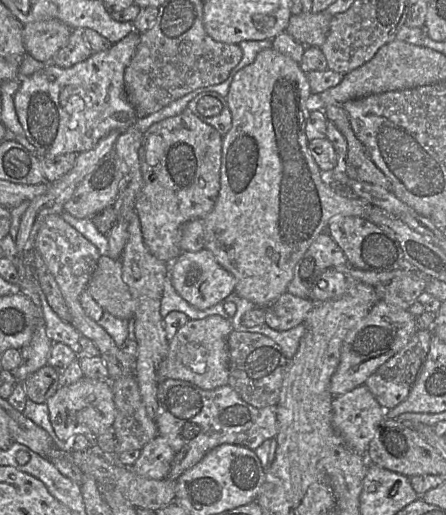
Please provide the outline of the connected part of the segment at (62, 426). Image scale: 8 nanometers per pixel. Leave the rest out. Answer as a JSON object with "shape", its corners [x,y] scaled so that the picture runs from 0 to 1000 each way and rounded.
{"shape":[[[193,730],[155,750],[132,751],[103,783],[117,829],[139,856],[150,856],[173,843],[211,854],[253,825],[260,808],[247,740],[217,740]]]}

